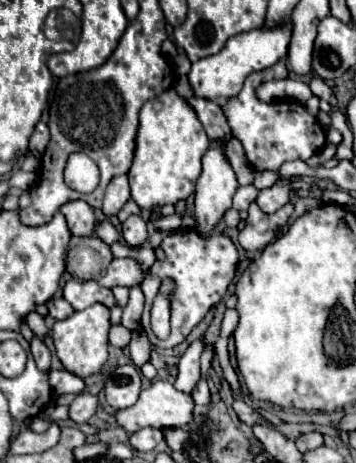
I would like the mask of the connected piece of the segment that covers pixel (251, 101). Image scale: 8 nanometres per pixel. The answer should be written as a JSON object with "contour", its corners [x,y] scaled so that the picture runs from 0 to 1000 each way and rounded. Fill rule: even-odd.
{"contour":[[[784,132],[778,140],[705,158],[688,171],[688,184],[677,192],[677,201],[666,210],[638,214],[638,222],[621,231],[638,266],[649,274],[649,292],[660,300],[677,305],[683,326],[694,335],[699,356],[711,361],[711,369],[778,369],[795,352],[806,348],[829,348],[829,343],[851,343],[862,348],[874,335],[885,335],[890,326],[902,326],[902,317],[913,317],[913,283],[902,279],[896,292],[896,266],[885,253],[874,253],[857,235],[857,227],[846,222],[750,222],[722,214],[716,197],[733,179],[744,175],[772,175],[772,171],[801,171],[806,166],[806,136]],[[885,270],[890,270],[890,292],[885,292]]]}

